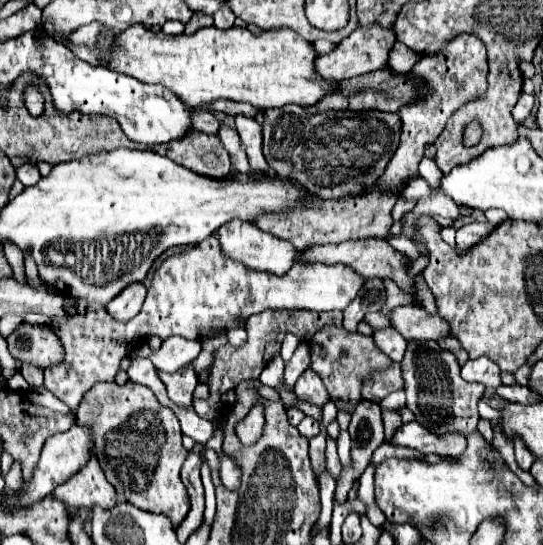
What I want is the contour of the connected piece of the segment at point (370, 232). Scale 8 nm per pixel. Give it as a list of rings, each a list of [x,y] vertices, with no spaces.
[[[459,34],[451,42],[447,42],[437,54],[421,58],[415,66],[417,78],[425,78],[433,94],[429,98],[421,98],[417,106],[405,108],[399,112],[403,122],[401,144],[393,154],[391,162],[383,176],[369,188],[365,196],[359,198],[339,198],[339,200],[321,200],[315,198],[309,206],[297,206],[293,210],[283,212],[265,212],[253,218],[253,224],[269,232],[281,240],[291,242],[297,250],[307,250],[313,246],[325,244],[341,244],[345,240],[361,240],[361,238],[379,238],[387,240],[389,228],[393,224],[391,210],[395,202],[401,198],[401,190],[405,182],[417,174],[417,166],[425,154],[425,148],[431,146],[441,130],[447,124],[447,118],[465,102],[481,96],[487,86],[487,50],[485,44],[473,34]]]

